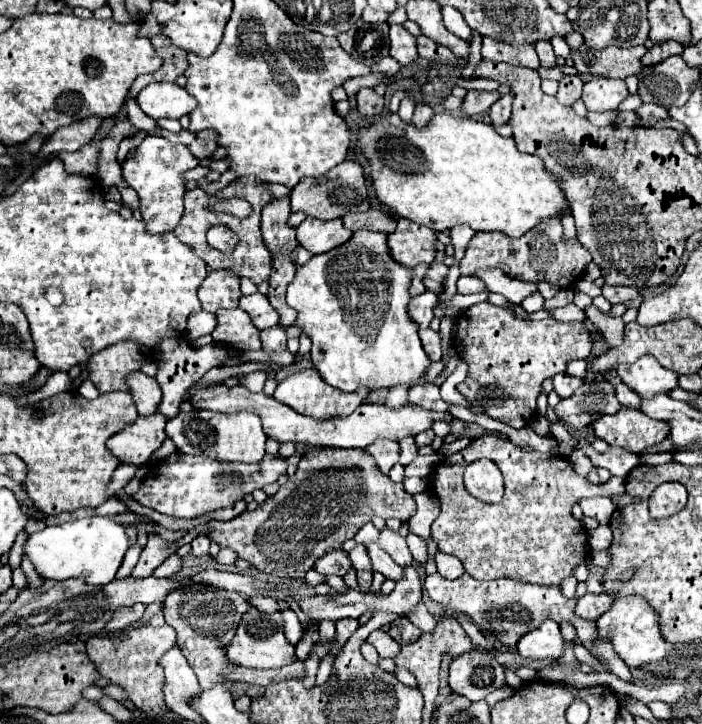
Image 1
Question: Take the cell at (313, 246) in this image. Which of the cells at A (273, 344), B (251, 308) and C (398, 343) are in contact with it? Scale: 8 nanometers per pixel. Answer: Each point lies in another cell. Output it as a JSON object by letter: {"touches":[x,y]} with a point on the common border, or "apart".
{"A":"apart","B":"apart","C":{"touches":[335,247]}}

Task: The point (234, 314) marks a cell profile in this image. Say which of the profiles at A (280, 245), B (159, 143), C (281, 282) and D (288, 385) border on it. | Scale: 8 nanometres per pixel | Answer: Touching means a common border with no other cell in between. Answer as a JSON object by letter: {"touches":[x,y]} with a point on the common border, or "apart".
{"A":"apart","B":"apart","C":"apart","D":"apart"}

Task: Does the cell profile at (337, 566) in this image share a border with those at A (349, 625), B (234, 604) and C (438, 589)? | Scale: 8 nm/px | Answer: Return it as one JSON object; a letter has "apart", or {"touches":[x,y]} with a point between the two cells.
{"A":"apart","B":"apart","C":"apart"}

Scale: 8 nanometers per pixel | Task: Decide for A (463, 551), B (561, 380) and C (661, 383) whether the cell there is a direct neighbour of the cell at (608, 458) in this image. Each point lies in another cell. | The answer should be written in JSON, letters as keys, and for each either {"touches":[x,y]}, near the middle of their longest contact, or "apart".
{"A":{"touches":[618,476]},"B":"apart","C":"apart"}

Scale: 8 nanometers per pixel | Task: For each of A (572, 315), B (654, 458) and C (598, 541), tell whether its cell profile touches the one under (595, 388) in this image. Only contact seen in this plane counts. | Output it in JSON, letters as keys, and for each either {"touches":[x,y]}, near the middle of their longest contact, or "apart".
{"A":"apart","B":"apart","C":"apart"}

